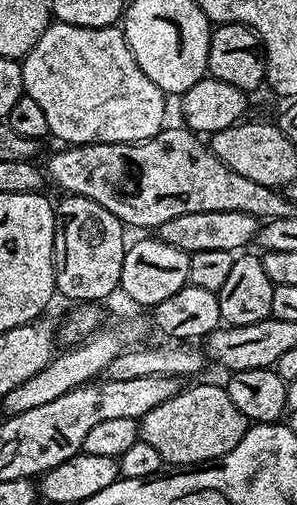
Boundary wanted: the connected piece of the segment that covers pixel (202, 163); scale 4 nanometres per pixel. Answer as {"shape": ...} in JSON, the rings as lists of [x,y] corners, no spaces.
{"shape":[[[165,126],[152,139],[142,143],[81,143],[68,145],[64,151],[56,151],[48,159],[46,175],[52,179],[68,195],[81,195],[90,201],[98,201],[102,209],[110,209],[120,222],[132,227],[152,227],[158,229],[166,221],[174,221],[174,217],[182,217],[182,213],[250,213],[255,219],[268,220],[266,201],[262,199],[258,181],[250,181],[250,177],[242,177],[242,173],[234,173],[213,153],[211,146],[197,132],[189,131],[187,126]]]}

